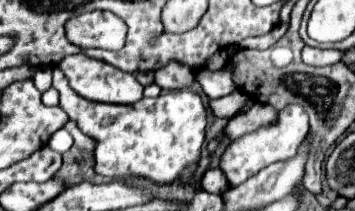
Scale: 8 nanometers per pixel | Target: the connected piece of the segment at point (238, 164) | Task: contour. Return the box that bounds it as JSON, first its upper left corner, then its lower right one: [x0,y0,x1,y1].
[220,104,308,186]

